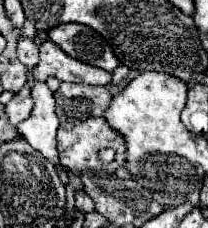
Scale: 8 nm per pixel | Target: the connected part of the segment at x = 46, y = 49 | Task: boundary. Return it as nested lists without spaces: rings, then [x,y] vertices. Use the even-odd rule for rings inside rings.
[[[51,40],[41,44],[41,60],[39,64],[29,70],[27,80],[29,84],[45,82],[49,76],[59,78],[61,82],[79,82],[89,86],[107,86],[111,82],[111,72],[101,72],[101,68],[93,68],[89,64],[81,64],[79,60],[73,60],[61,52]]]

